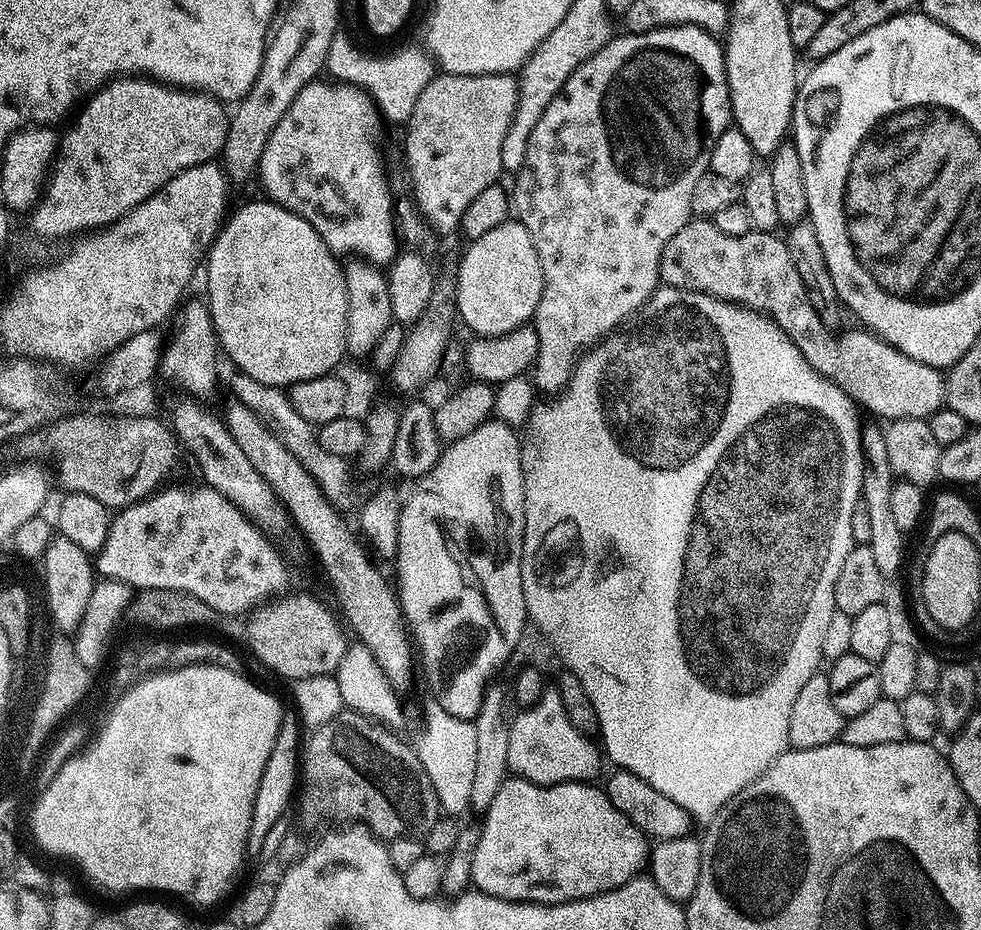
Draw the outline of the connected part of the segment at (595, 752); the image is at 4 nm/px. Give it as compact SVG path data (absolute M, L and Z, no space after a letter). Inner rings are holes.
M548 686L545 687L544 691L540 693L540 697L534 701L534 703L521 707L519 709L520 713L515 717L514 715L511 717L509 723L509 756L508 756L508 771L511 773L513 777L529 780L531 784L579 784L581 782L592 782L597 778L596 775L600 772L600 756L602 760L602 752L599 747L596 748L592 745L593 737L591 735L585 734L577 730L577 728L572 725L568 719L566 718L566 710L562 706L562 698L556 692L555 687Z

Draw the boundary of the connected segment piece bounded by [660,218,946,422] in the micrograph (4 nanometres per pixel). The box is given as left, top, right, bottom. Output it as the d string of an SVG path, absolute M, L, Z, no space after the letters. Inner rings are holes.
M693 218L689 220L670 242L666 242L666 250L660 259L660 279L669 288L685 288L691 292L701 292L715 300L729 300L742 308L753 308L768 316L781 328L802 350L802 358L818 370L827 380L832 380L857 405L873 412L881 421L901 420L902 418L918 418L923 420L945 405L945 373L934 366L926 366L926 362L918 362L906 354L902 354L892 344L887 344L875 332L844 332L836 336L826 327L822 318L814 314L814 306L810 306L810 298L806 295L806 286L802 286L802 278L798 278L798 270L794 270L794 262L788 253L787 243L779 240L779 235L755 230L746 234L722 234L711 219Z

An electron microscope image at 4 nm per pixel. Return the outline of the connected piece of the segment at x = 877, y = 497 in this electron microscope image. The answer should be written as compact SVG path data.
M865 423L860 429L860 445L864 455L864 477L860 494L866 510L870 514L870 542L868 548L874 554L874 563L878 570L882 570L885 578L892 578L896 571L901 571L906 560L904 552L905 533L898 530L894 517L890 511L890 490L894 483L894 477L886 458L886 442L884 441L884 428L879 423Z

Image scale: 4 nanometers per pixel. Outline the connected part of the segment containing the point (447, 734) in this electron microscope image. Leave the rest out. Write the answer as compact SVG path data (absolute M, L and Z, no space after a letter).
M428 702L424 708L424 725L421 726L416 740L414 739L414 751L434 786L436 801L441 809L453 818L460 818L464 811L468 812L471 809L470 790L473 789L474 766L477 765L477 735L473 721L456 718L454 714L442 710L440 704Z

